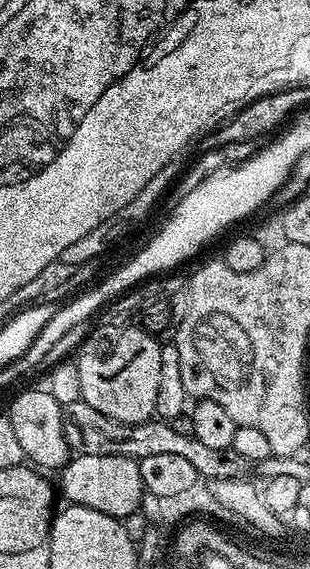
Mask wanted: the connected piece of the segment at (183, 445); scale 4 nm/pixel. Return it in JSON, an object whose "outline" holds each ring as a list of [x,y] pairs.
{"outline":[[[77,399],[65,405],[69,415],[66,417],[67,447],[75,456],[124,456],[130,460],[144,460],[156,454],[178,454],[186,458],[193,470],[207,482],[217,479],[242,480],[248,475],[249,461],[230,450],[218,452],[210,446],[197,442],[195,436],[186,437],[177,434],[166,420],[152,418],[140,424],[118,424],[115,420],[105,418],[93,406]]]}

